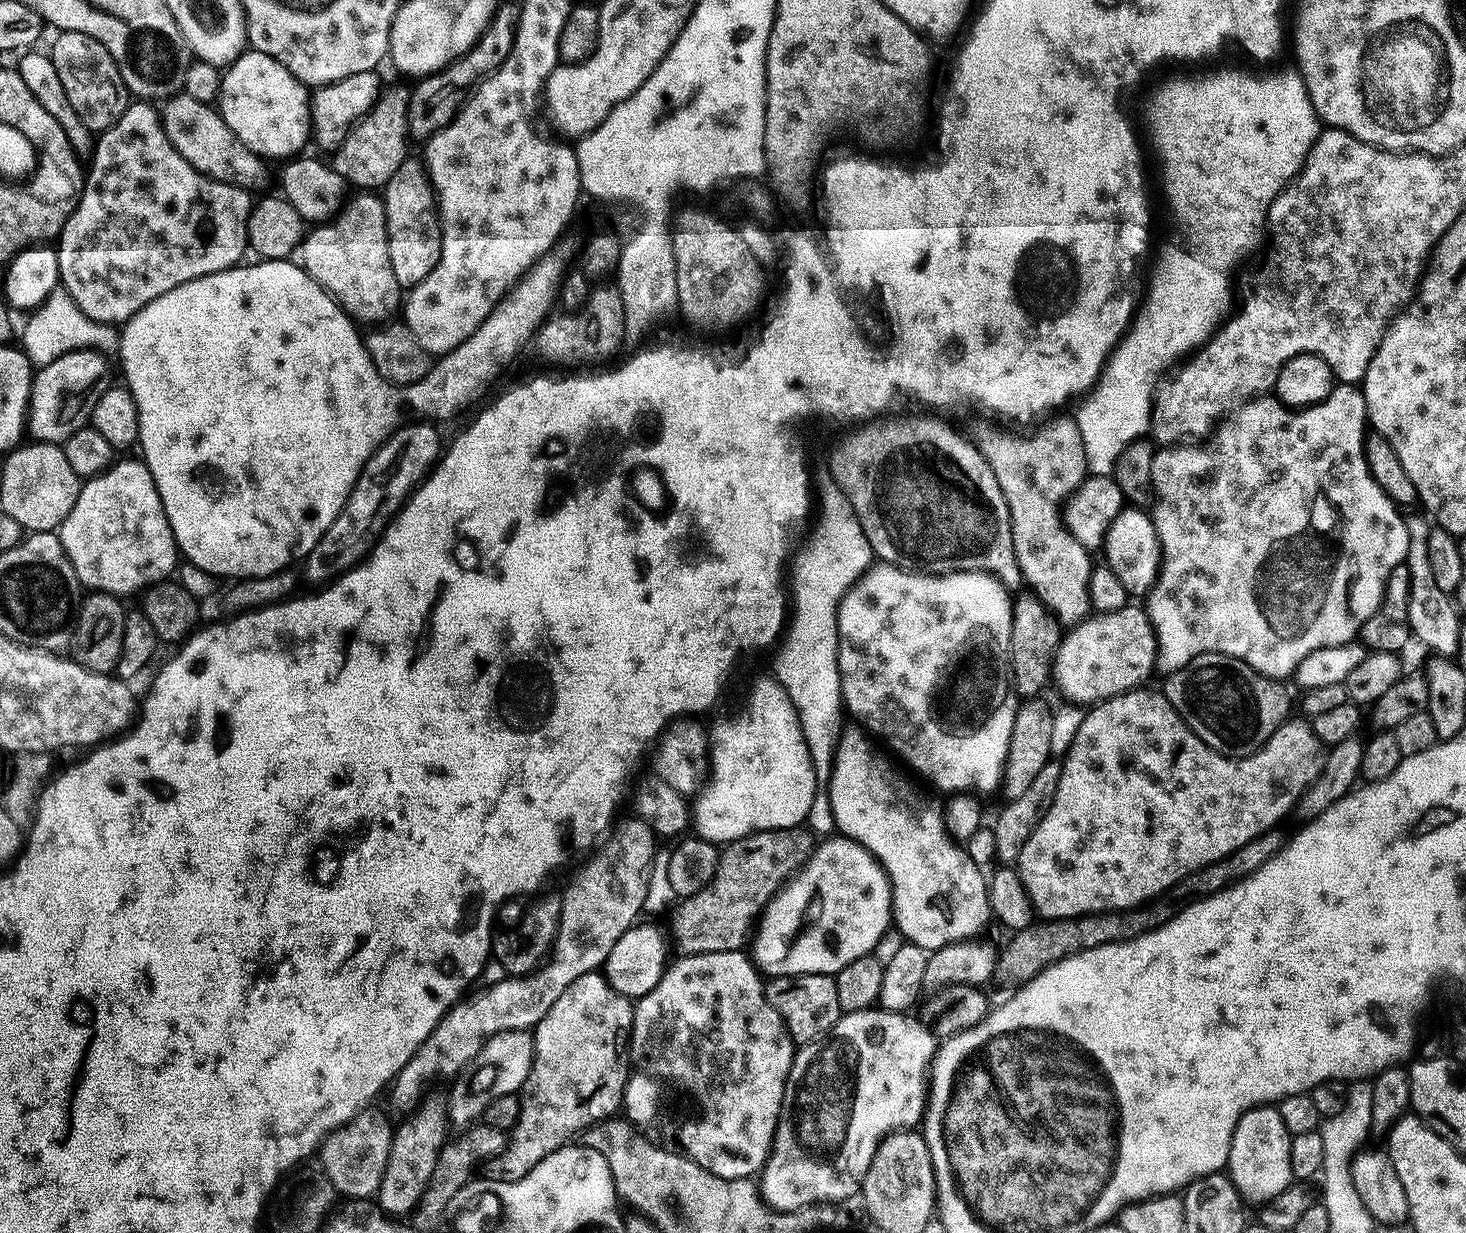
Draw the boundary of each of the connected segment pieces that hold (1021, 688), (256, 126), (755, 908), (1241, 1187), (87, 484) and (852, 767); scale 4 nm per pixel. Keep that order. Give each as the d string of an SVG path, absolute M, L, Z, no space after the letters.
M1027 594L1015 599L1012 608L1012 633L1010 634L1009 662L1012 687L1020 698L1036 698L1041 695L1054 672L1056 649L1062 641L1062 628L1037 596Z
M255 50L241 52L237 60L223 69L218 93L218 111L226 126L240 139L251 152L259 156L284 156L292 158L301 151L304 143L310 140L310 92L297 80L290 70L274 58Z
M797 826L787 830L777 830L775 832L751 832L748 836L743 836L737 840L731 841L723 845L720 853L720 861L718 862L718 870L716 876L710 882L710 886L706 886L698 894L693 896L685 896L675 905L676 917L672 920L672 926L676 930L676 938L680 942L680 952L685 956L697 956L698 954L718 954L719 952L738 952L745 946L744 943L749 943L750 934L748 938L748 931L752 928L752 923L759 921L763 917L767 906L773 899L775 899L777 892L779 892L788 882L808 863L812 858L812 853L816 851L816 845L818 843L817 837L813 835L807 827Z
M1255 1106L1246 1110L1230 1142L1227 1175L1245 1201L1267 1202L1290 1187L1294 1177L1290 1170L1290 1142L1293 1136L1282 1122L1276 1106Z
M143 459L119 460L81 483L78 502L74 502L74 510L70 510L70 514L61 522L58 535L64 553L74 566L76 579L83 587L85 584L85 589L127 598L131 592L140 594L153 584L167 581L177 571L178 549L162 506L162 498Z
M848 726L843 729L831 776L826 781L826 793L839 835L858 841L884 865L892 881L894 924L907 943L935 950L943 944L959 944L979 937L976 935L987 926L992 916L988 904L988 880L980 873L983 872L981 865L971 860L967 847L959 846L948 834L941 809L927 804L912 789L911 782L882 753L872 749L869 733L856 728Z

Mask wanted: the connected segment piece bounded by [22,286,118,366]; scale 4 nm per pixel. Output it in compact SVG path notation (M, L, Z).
M57 286L44 300L39 310L31 316L34 317L29 320L28 325L24 328L22 351L28 355L28 359L32 361L33 365L49 364L54 362L54 358L79 348L95 348L106 354L117 351L117 329L111 324L99 324L90 318L86 318L86 314L82 314L82 310L78 310L74 298L70 298L70 294L62 286Z

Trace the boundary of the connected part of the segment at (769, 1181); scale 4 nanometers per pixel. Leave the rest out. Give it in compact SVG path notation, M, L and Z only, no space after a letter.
M879 1006L843 1013L828 1035L797 1047L784 1087L784 1104L772 1151L758 1180L768 1204L777 1212L789 1212L807 1204L841 1202L855 1192L857 1195L881 1140L896 1132L915 1129L923 1118L928 1068L930 1072L937 1053L938 1040L929 1025L927 1028L912 1014L885 1012Z

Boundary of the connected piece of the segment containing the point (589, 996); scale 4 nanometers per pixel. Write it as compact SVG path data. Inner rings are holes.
M599 971L587 972L550 1006L534 1029L534 1059L520 1096L520 1117L510 1133L505 1151L491 1165L493 1181L509 1184L522 1179L542 1158L565 1147L586 1128L615 1117L630 1079L630 1041L633 1001L608 984Z

